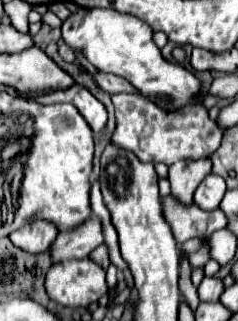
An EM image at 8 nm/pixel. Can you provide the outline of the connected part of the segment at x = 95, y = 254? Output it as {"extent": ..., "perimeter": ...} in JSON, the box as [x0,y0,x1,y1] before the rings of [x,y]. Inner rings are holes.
{"extent":[89,243,110,270],"perimeter":[[[104,243],[94,249],[89,257],[105,270],[110,265],[109,252]]]}

